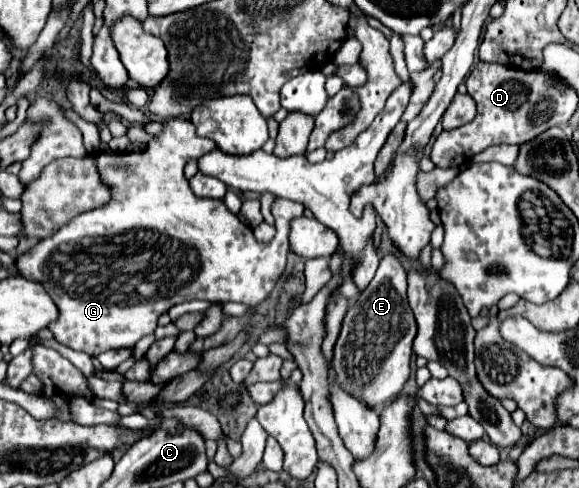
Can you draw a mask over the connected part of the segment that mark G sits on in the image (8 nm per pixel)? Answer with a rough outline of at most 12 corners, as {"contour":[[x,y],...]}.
{"contour":[[186,117],[98,153],[108,205],[16,257],[56,341],[134,347],[192,299],[261,303],[304,207],[258,243],[184,165]]}

